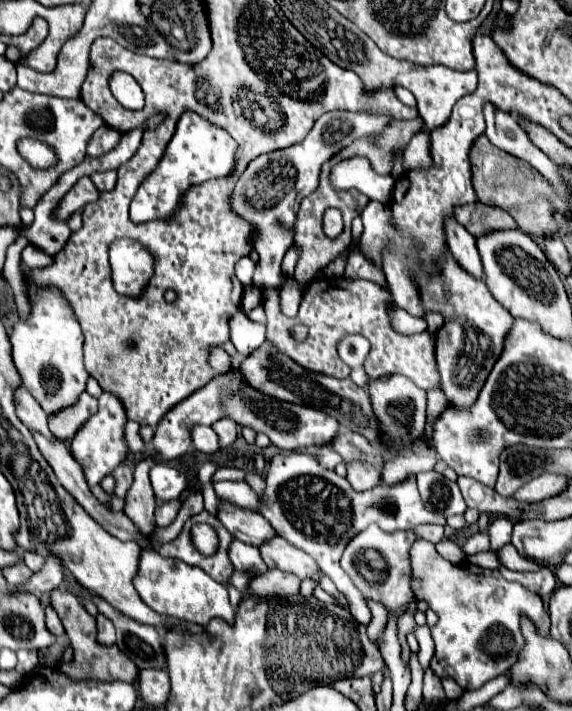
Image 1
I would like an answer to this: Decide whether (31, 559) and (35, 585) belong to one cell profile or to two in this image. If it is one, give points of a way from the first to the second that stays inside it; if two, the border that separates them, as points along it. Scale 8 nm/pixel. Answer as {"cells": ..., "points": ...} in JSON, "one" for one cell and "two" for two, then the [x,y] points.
{"cells":"two","points":[[33,573],[37,573],[38,571],[40,571],[40,569],[43,567],[43,564],[46,562],[46,558]]}

